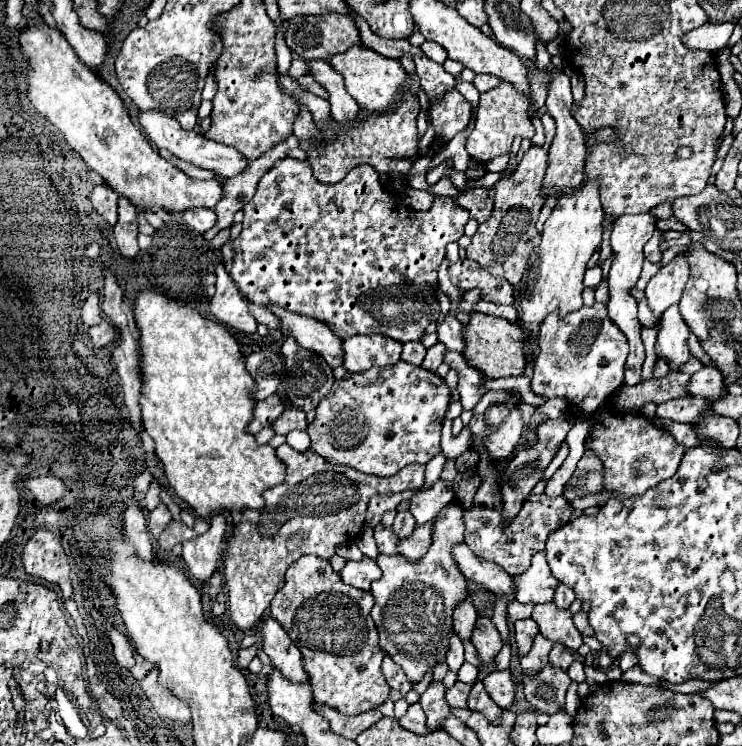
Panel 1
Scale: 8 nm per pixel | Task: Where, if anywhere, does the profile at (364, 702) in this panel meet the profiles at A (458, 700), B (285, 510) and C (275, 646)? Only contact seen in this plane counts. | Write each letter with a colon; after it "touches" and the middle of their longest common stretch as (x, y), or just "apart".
A: apart
B: touches (303, 556)
C: touches (295, 645)

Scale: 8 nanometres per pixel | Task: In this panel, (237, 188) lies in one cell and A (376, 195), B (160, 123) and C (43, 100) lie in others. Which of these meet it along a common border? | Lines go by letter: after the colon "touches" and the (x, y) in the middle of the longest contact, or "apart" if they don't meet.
A: touches (261, 177)
B: touches (237, 174)
C: touches (222, 194)

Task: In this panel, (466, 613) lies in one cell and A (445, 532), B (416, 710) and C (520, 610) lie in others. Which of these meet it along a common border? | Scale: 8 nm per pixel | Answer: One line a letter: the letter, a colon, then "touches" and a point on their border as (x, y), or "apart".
A: touches (454, 613)
B: apart
C: apart

